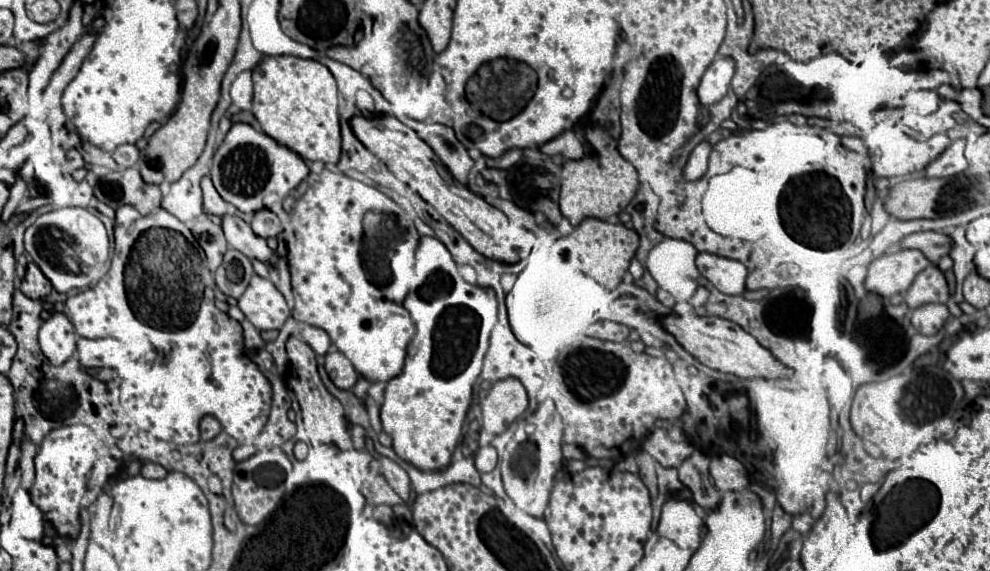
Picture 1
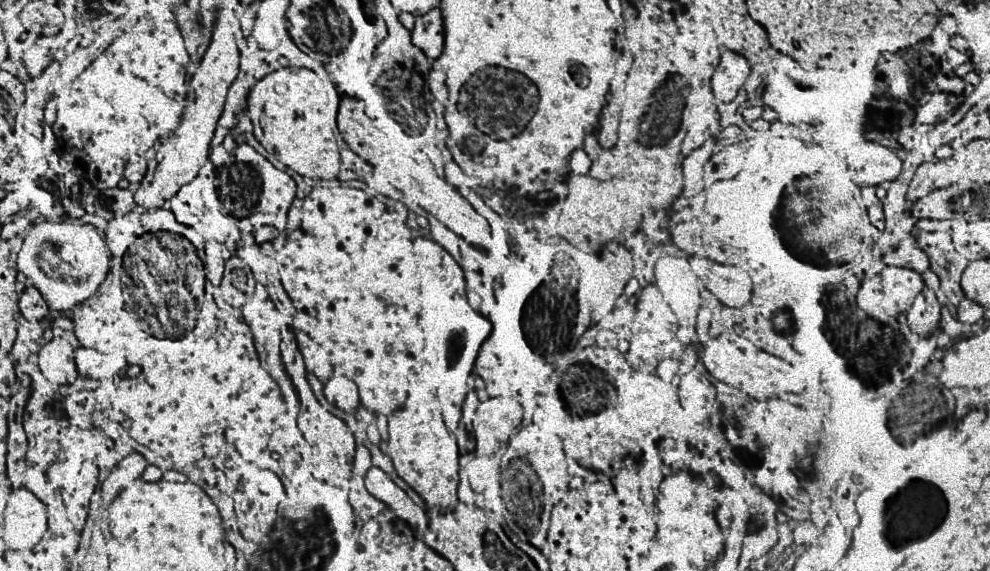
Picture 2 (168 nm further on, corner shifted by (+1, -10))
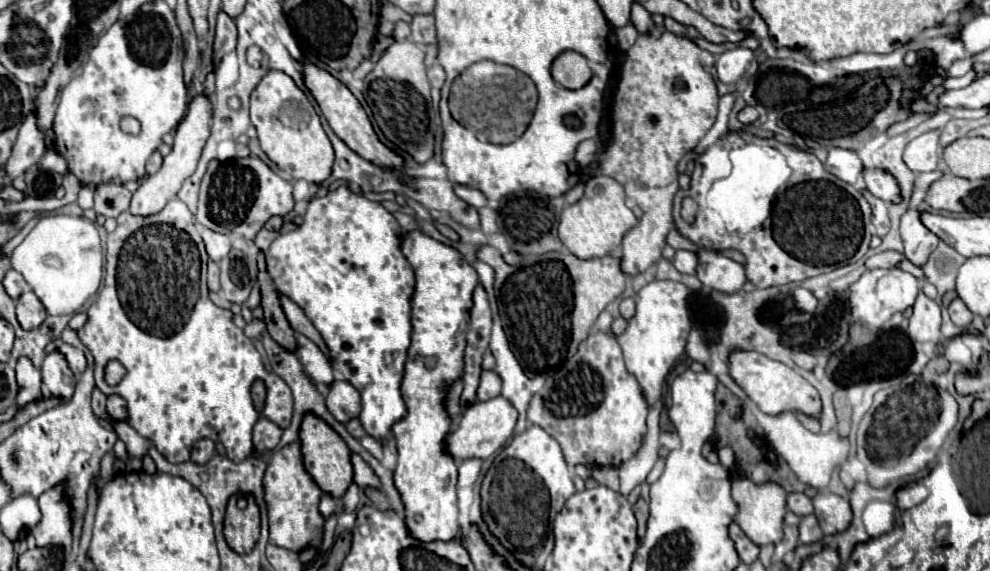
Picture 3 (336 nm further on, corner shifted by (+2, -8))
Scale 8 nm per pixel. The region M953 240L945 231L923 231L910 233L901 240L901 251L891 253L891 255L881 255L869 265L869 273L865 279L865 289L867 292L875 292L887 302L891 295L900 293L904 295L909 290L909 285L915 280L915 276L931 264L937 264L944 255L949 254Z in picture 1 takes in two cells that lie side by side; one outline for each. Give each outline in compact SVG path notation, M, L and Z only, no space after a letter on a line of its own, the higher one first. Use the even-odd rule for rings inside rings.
M945 231L910 233L901 240L903 249L919 249L932 264L937 264L944 255L949 254L952 245L953 240Z
M901 249L891 255L881 255L869 265L865 289L881 295L887 302L895 293L904 295L915 276L931 264L919 249Z

